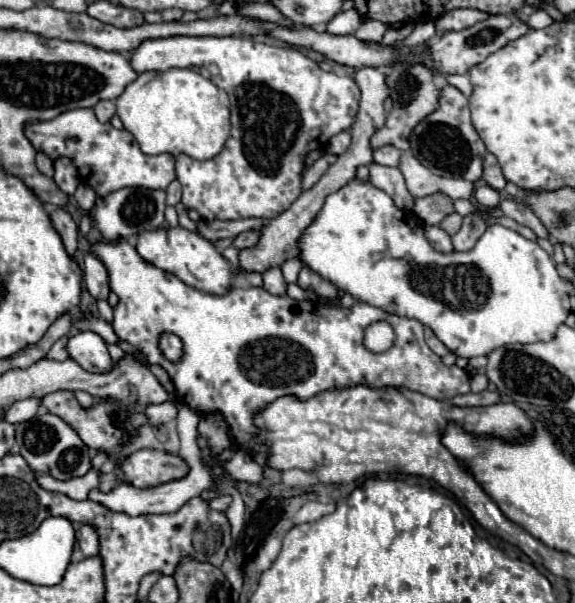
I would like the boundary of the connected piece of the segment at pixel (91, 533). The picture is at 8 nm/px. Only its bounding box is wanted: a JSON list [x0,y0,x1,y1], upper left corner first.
[79,526,99,558]

